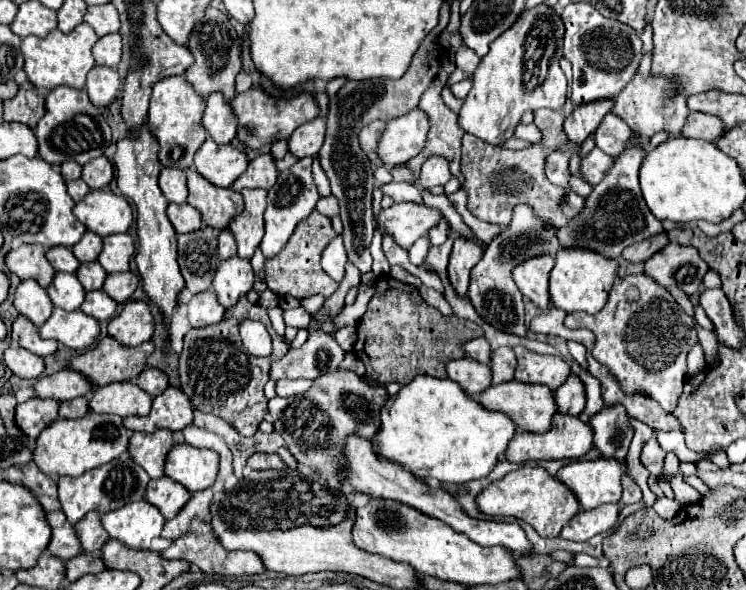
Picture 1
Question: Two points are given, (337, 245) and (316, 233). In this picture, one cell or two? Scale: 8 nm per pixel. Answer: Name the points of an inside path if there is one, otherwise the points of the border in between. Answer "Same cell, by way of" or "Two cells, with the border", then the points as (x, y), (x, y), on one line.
Two cells, with the border (339, 236), (336, 237), (326, 247), (326, 249), (324, 249), (324, 252), (321, 256), (322, 269), (334, 281), (336, 281), (336, 283), (339, 284)

